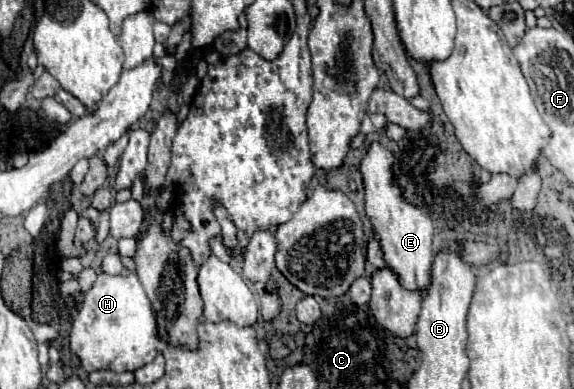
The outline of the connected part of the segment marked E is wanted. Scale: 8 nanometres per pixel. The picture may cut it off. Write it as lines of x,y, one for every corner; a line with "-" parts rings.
372,142
362,156
360,172
366,188
366,214
374,226
376,236
382,242
386,264
398,274
406,290
426,290
430,284
430,266
434,260
432,252
432,222
426,212
406,202
404,190
396,184
394,176
394,154
380,142

